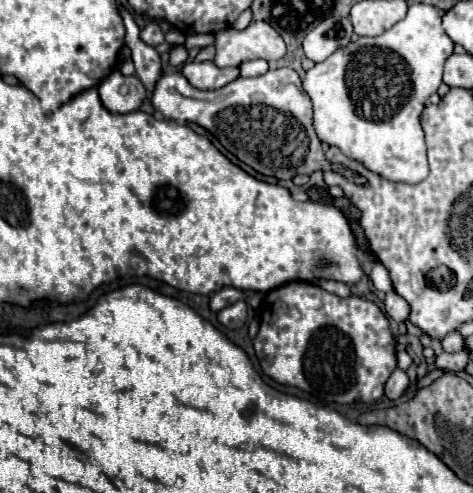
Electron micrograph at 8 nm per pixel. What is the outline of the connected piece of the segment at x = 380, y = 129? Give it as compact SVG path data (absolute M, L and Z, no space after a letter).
M410 5L408 15L392 29L378 37L360 37L306 71L302 87L312 99L312 125L322 143L338 147L346 157L362 163L372 173L378 173L380 177L394 183L414 185L428 177L426 141L420 125L420 113L426 99L438 91L442 83L444 61L454 53L454 43L442 29L442 15L444 11L434 5Z

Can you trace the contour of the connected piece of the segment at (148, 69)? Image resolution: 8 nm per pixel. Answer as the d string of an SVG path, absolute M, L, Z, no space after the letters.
M120 7L122 19L124 19L124 27L126 27L126 45L132 51L132 61L136 65L136 75L140 77L140 81L144 83L148 95L152 95L158 79L162 77L162 67L160 67L160 55L154 47L142 43L140 39L140 29L134 23L132 15Z

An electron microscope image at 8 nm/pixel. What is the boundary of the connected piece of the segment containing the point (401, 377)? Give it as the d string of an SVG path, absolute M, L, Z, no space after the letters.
M396 369L396 371L390 375L388 383L386 383L386 397L388 397L388 399L398 399L398 397L406 391L408 383L410 383L410 381L408 381L406 371Z

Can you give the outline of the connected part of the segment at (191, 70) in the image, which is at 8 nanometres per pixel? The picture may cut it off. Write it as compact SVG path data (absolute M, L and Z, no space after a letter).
M188 61L188 63L184 63L182 73L198 89L218 89L218 87L224 87L226 83L230 83L230 81L240 77L240 69L238 67L220 69L212 61L202 61L202 63Z

